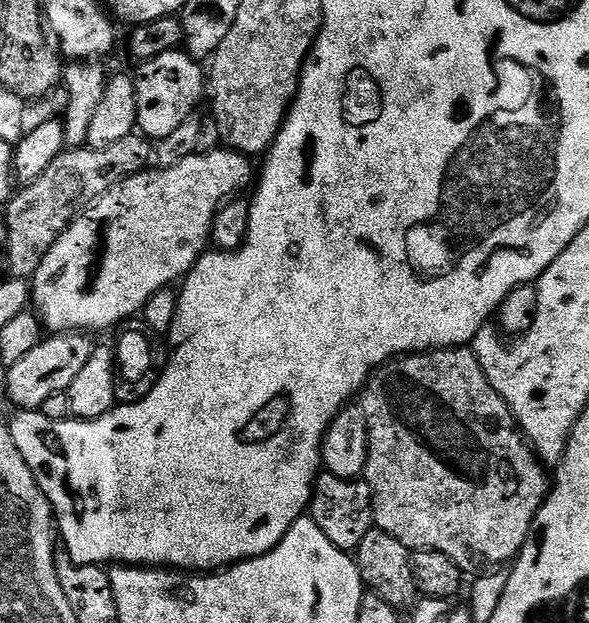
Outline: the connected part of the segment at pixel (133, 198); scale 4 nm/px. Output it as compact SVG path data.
M218 149L216 151L198 153L187 157L183 161L179 161L173 167L140 171L139 174L125 179L119 185L115 185L102 199L97 200L93 206L85 208L78 215L76 221L62 233L59 241L55 241L55 245L51 245L47 257L43 257L39 269L31 276L33 303L35 304L36 314L39 316L42 324L53 333L64 333L67 331L98 333L97 331L105 331L108 327L115 326L120 319L129 319L132 315L140 316L144 312L146 305L151 301L151 297L155 297L163 290L172 288L174 286L173 282L176 284L178 281L184 280L190 269L197 264L198 259L205 254L211 243L213 222L217 212L221 210L226 201L234 198L238 193L244 192L241 190L249 182L249 186L254 182L255 167L253 171L253 167L249 163L252 163L250 156L242 155L241 152L232 149Z

